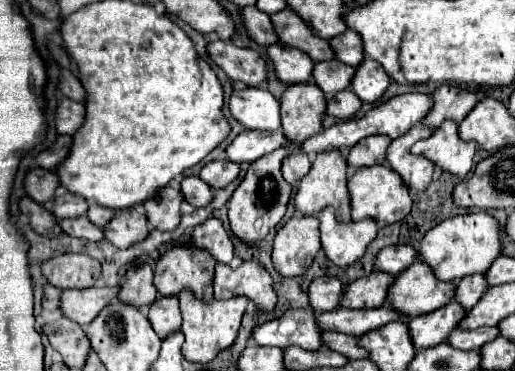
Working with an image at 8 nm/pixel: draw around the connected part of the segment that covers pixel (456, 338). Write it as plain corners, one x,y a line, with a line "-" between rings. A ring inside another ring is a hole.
478,328
478,330
454,330
448,338
446,344
458,348
458,350
478,350
482,344
494,340
498,336
498,328

